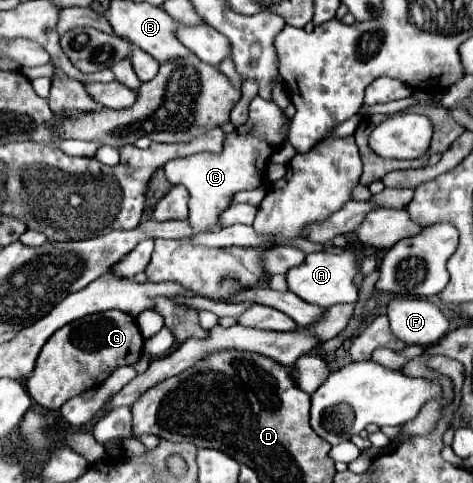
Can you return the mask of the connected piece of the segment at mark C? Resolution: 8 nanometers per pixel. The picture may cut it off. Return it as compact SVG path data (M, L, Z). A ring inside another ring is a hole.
M254 97L250 103L250 119L242 127L234 129L226 141L224 151L218 155L198 153L186 159L176 159L164 165L166 179L172 185L184 185L190 191L190 225L196 233L210 233L218 221L218 213L228 207L232 193L242 189L254 189L264 179L264 163L270 155L284 143L280 133L286 119L282 117L278 105L274 101L264 101L262 97Z

